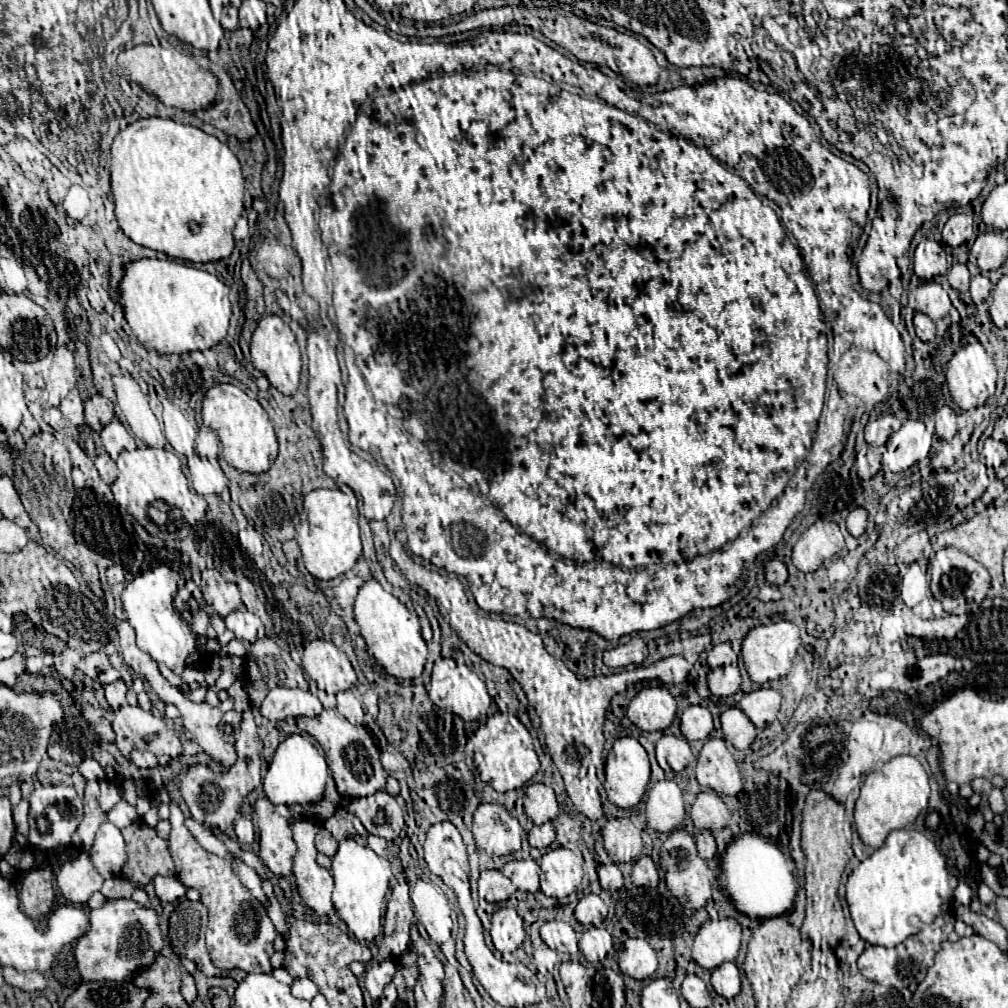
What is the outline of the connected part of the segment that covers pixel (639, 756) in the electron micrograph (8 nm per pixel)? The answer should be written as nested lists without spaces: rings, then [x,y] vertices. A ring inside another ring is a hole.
[[[618,738],[606,758],[606,794],[620,808],[636,806],[650,780],[646,750],[634,738]]]

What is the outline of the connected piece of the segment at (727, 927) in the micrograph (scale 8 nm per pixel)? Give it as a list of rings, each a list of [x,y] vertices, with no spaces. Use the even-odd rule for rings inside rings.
[[[722,918],[716,922],[708,920],[700,926],[694,938],[692,958],[708,970],[720,966],[720,962],[734,962],[738,956],[740,940],[742,930],[734,918]]]

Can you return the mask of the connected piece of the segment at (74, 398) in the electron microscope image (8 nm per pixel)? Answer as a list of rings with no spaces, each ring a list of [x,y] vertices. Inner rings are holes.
[[[72,390],[72,392],[60,402],[60,410],[62,410],[62,414],[64,414],[74,426],[82,426],[82,424],[84,424],[84,404],[82,404],[82,398],[80,398],[78,390]]]

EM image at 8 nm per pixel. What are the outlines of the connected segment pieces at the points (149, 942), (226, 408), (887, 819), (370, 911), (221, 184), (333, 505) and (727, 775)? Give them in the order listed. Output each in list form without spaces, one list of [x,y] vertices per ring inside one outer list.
[[[106,898],[102,908],[90,910],[90,930],[76,942],[76,964],[82,980],[94,982],[94,980],[130,980],[134,978],[140,970],[150,968],[156,962],[156,956],[160,954],[164,942],[162,942],[162,932],[158,924],[158,914],[152,908],[136,904],[132,898]]]
[[[218,384],[212,386],[204,394],[202,402],[202,422],[218,432],[222,442],[224,460],[240,472],[260,474],[272,466],[278,454],[278,440],[274,434],[274,426],[268,420],[266,410],[258,404],[258,400],[250,398],[244,390],[234,384]]]
[[[896,756],[878,770],[870,772],[862,782],[860,798],[856,800],[854,810],[854,824],[860,840],[872,848],[880,848],[890,830],[900,830],[914,824],[918,814],[928,806],[928,796],[928,774],[914,756]]]
[[[352,838],[340,842],[338,852],[332,860],[332,876],[334,876],[334,892],[332,902],[336,906],[338,916],[346,922],[348,930],[358,940],[372,942],[382,928],[382,908],[386,906],[385,897],[390,889],[390,864],[388,860],[380,858],[368,846],[358,844]]]
[[[140,118],[112,142],[112,194],[122,232],[140,246],[190,262],[214,262],[234,250],[234,224],[244,210],[244,176],[238,158],[218,138],[170,118]]]
[[[312,490],[304,496],[304,510],[300,524],[296,526],[296,540],[302,550],[306,570],[318,580],[332,580],[346,574],[362,554],[360,532],[358,532],[358,508],[352,492],[334,490]]]
[[[710,738],[700,750],[696,778],[700,786],[712,788],[718,794],[738,794],[742,790],[738,764],[722,738]]]

